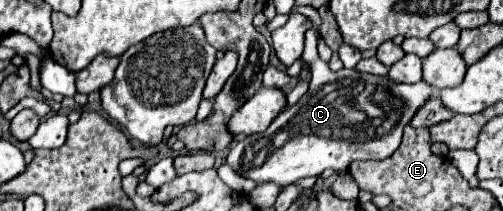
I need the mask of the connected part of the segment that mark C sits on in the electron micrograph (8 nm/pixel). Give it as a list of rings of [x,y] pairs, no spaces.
[[[309,29],[305,34],[302,58],[312,68],[310,90],[294,104],[280,112],[274,122],[258,134],[238,140],[226,164],[256,184],[274,182],[278,186],[296,184],[308,176],[320,176],[326,168],[344,172],[354,160],[384,160],[400,146],[402,130],[416,110],[432,96],[426,82],[396,84],[386,76],[372,74],[334,74],[318,58],[316,42],[320,34]]]

